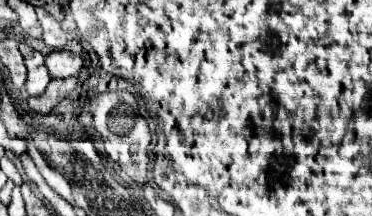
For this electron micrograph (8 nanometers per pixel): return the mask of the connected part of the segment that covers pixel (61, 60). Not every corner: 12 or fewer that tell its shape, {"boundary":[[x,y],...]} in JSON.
{"boundary":[[53,50],[45,66],[53,78],[79,74],[83,58]]}

